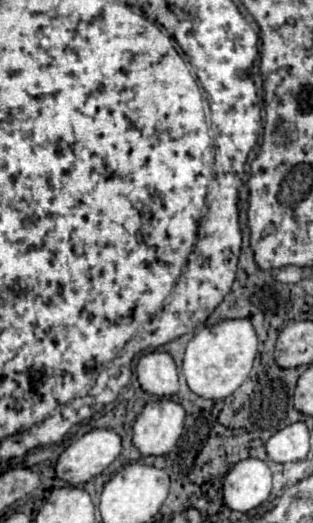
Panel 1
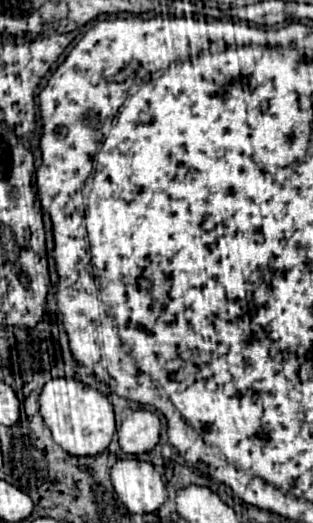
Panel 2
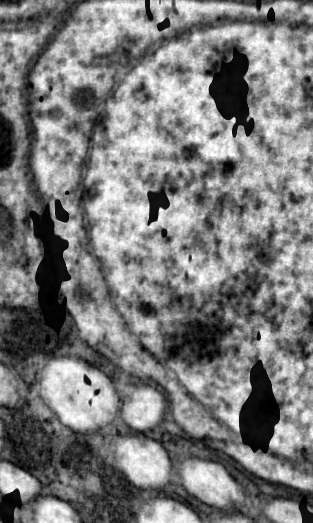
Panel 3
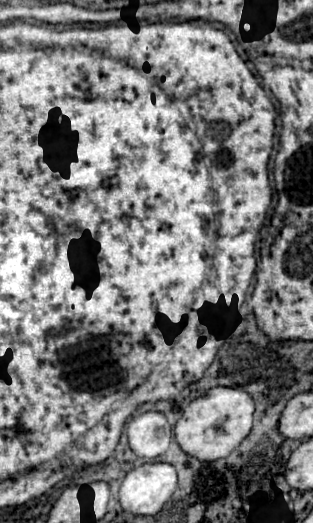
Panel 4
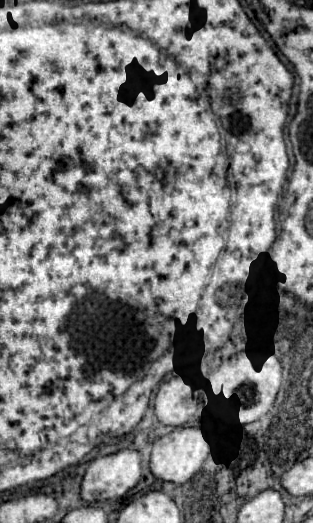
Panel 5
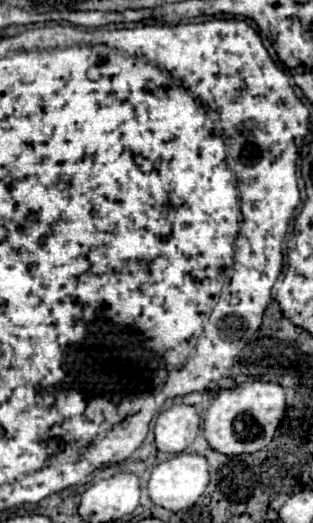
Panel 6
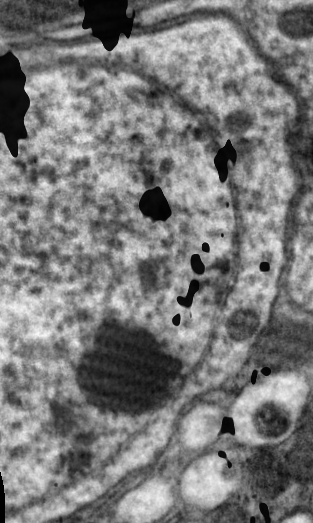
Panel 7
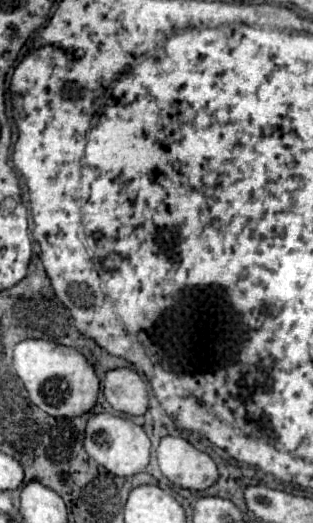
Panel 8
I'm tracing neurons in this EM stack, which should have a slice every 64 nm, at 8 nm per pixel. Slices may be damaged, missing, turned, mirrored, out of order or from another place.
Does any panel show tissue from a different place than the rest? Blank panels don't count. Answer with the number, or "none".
none

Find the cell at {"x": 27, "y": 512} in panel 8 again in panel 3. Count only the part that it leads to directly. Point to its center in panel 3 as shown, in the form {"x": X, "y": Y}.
{"x": 55, "y": 520}

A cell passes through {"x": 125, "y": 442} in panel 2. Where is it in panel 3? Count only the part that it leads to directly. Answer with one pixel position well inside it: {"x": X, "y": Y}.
{"x": 142, "y": 409}

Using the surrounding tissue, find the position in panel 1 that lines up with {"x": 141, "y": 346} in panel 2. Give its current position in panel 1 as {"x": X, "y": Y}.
{"x": 159, "y": 285}

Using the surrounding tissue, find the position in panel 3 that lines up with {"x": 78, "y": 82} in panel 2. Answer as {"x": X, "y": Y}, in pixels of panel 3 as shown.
{"x": 72, "y": 63}

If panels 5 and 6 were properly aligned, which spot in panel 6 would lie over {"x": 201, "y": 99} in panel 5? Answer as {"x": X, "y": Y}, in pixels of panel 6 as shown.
{"x": 212, "y": 130}

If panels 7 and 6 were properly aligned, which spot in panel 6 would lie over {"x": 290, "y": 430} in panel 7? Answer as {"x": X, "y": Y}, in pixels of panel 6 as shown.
{"x": 269, "y": 438}

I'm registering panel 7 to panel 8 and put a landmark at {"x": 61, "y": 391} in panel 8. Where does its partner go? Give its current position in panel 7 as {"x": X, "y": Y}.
{"x": 269, "y": 419}

